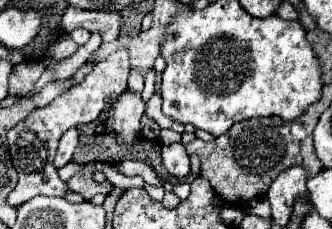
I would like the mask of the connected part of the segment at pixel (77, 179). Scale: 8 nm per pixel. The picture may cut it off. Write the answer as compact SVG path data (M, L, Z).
M84 164L84 170L80 170L78 174L74 174L66 184L68 184L68 190L70 192L78 192L78 194L82 194L86 200L90 200L94 194L108 194L110 192L110 186L112 184L96 184L94 182L94 166L92 164Z

